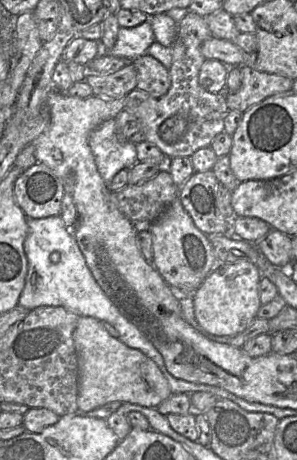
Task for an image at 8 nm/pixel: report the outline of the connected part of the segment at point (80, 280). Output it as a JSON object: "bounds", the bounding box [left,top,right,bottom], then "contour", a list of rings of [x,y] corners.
{"bounds":[18,215,167,372],"contour":[[[59,215],[45,218],[28,218],[28,233],[24,251],[28,261],[28,273],[18,305],[33,310],[40,306],[59,306],[77,314],[105,321],[119,333],[118,339],[130,348],[138,349],[151,358],[164,372],[167,369],[160,353],[147,337],[127,320],[102,291],[76,242],[72,230],[68,229]]]}

